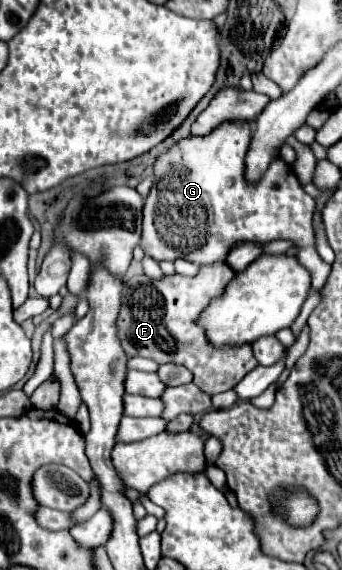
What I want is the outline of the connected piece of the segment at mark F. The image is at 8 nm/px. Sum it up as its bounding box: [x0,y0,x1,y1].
[118,263,258,395]

